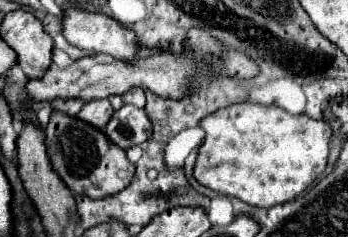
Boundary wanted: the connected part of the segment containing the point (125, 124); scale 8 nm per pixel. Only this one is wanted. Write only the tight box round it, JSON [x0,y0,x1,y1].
[103,105,153,149]

